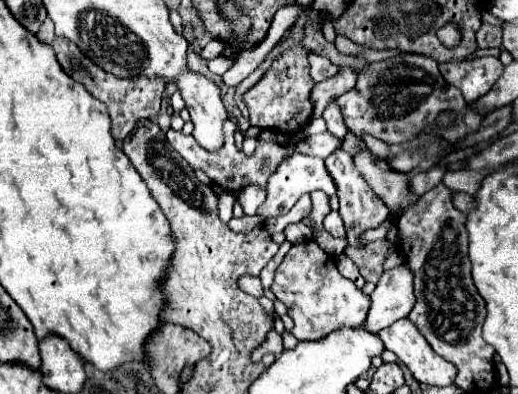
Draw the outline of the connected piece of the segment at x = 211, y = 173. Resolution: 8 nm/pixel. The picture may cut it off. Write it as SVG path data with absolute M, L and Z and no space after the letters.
M226 121L226 141L224 141L222 149L218 149L218 153L210 153L210 151L202 149L198 145L198 141L194 141L192 135L184 135L184 133L178 133L178 131L170 129L166 133L166 137L168 137L168 143L190 163L190 167L202 169L214 183L218 183L222 189L232 191L232 193L238 193L248 185L260 185L262 189L266 189L266 181L272 175L272 171L276 169L276 165L282 161L282 157L292 153L292 149L284 149L278 143L258 143L256 153L252 157L244 155L242 149L234 141L234 123L232 121Z

